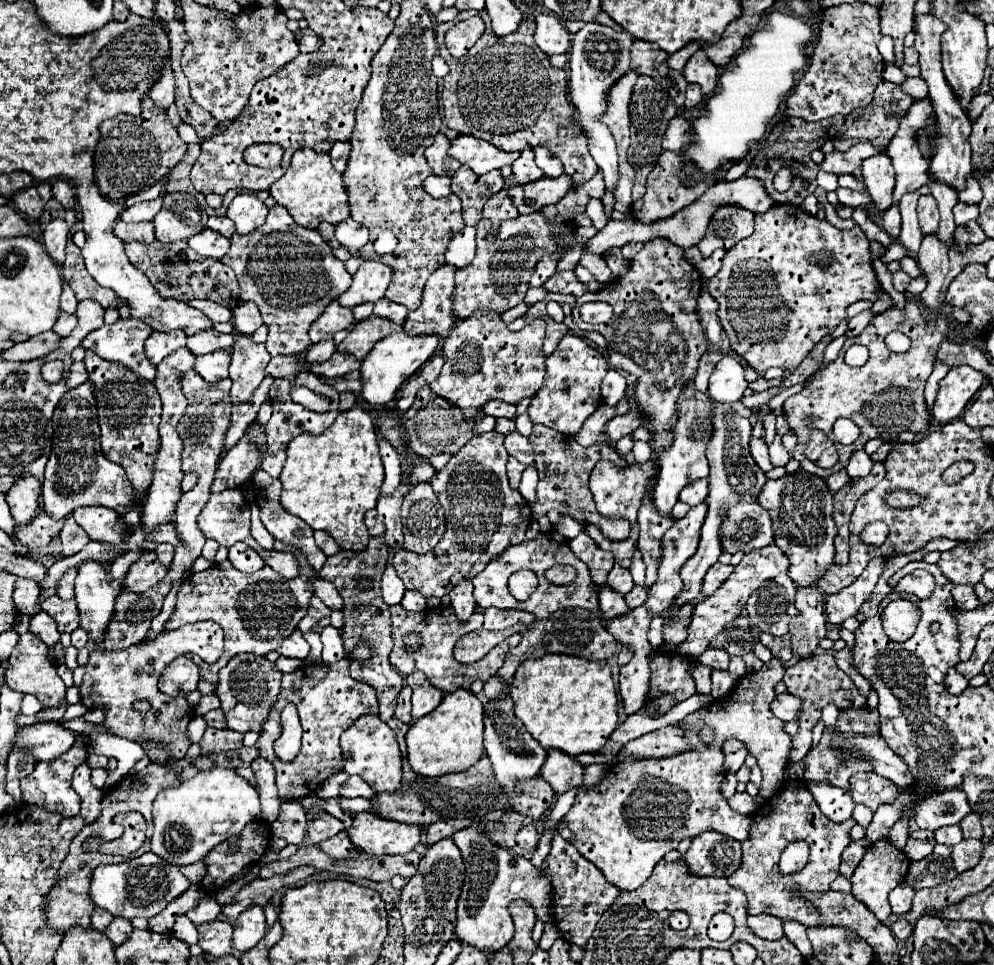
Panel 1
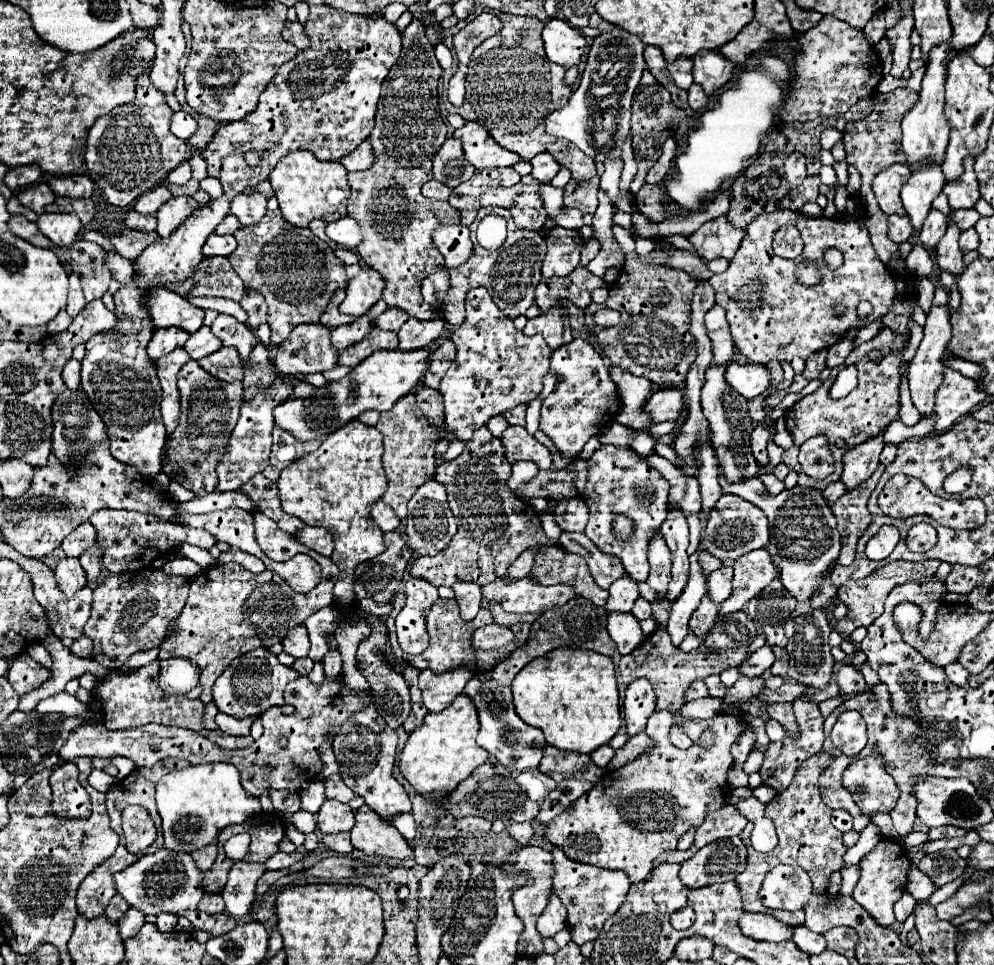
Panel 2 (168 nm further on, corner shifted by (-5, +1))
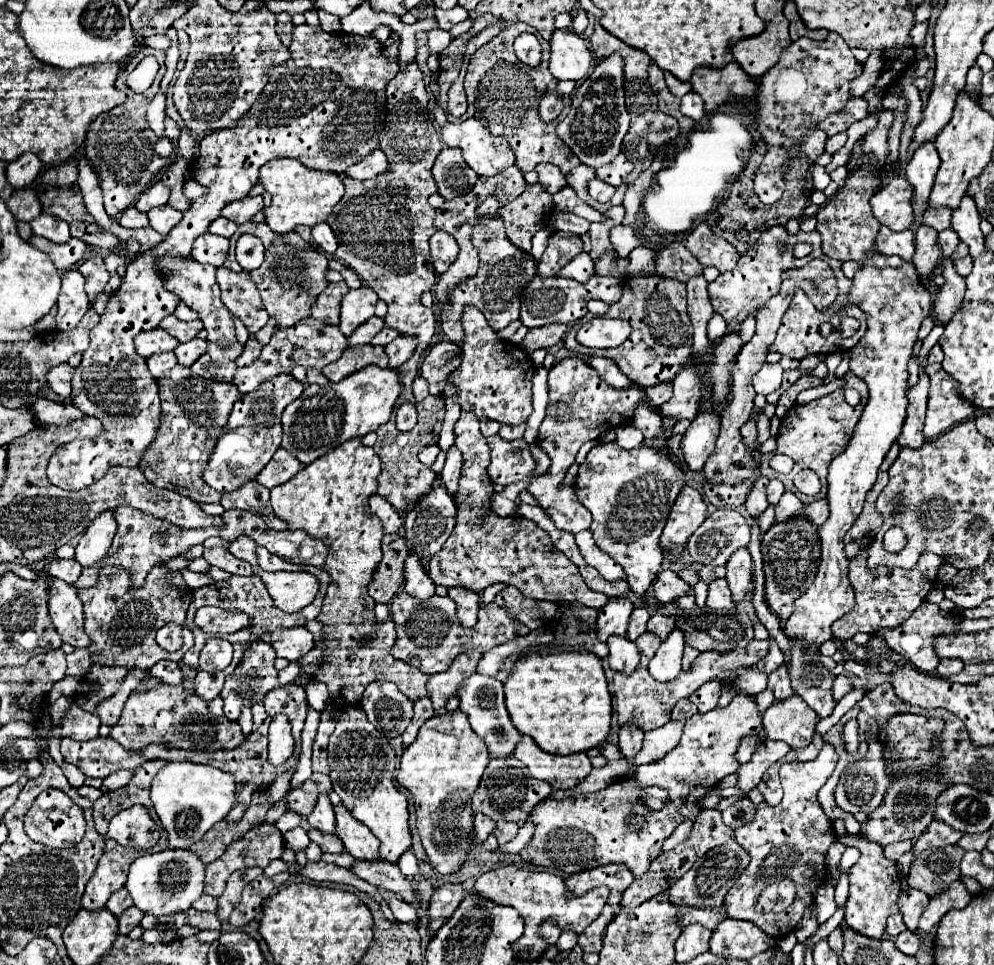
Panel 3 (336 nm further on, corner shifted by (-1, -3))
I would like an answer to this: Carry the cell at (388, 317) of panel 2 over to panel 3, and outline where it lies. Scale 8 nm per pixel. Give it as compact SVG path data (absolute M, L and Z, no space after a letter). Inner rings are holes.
M384 327L384 329L374 337L372 345L384 347L384 345L388 345L392 339L396 339L396 337L398 337L398 331L394 331L394 329L390 329L390 327Z

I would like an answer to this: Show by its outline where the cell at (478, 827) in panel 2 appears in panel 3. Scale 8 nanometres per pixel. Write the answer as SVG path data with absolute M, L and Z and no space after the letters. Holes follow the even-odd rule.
M476 813L474 827L476 827L476 843L484 843L488 839L488 835L494 831L496 823L490 817L486 817L484 813Z

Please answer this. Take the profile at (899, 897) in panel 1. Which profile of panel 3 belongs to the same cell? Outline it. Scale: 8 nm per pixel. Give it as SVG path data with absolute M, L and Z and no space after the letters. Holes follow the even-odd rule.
M900 913L890 915L890 917L888 917L888 925L886 925L886 933L888 933L890 937L896 937L896 935L900 935L902 931L906 931L906 925L904 925L904 921L902 921L902 915L900 915Z

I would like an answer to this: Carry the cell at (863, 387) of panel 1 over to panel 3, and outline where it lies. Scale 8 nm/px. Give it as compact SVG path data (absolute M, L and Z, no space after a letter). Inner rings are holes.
M850 371L844 375L844 379L846 379L846 387L854 387L854 389L858 390L861 396L860 403L858 403L856 407L850 407L850 405L844 401L844 389L840 389L840 391L834 391L834 393L830 393L830 395L826 395L826 397L820 397L820 399L816 399L816 401L810 401L810 403L806 403L806 405L794 405L792 409L788 409L786 417L784 417L782 423L780 423L780 431L778 431L778 437L776 437L776 453L782 453L782 455L792 457L794 469L792 469L788 475L776 473L776 471L772 471L770 465L768 465L768 455L762 455L762 457L760 457L760 475L762 475L762 477L766 477L766 479L780 479L780 481L784 483L786 491L792 491L794 495L798 495L798 493L796 493L798 489L796 489L794 483L792 483L794 475L796 475L798 471L802 471L802 469L812 469L812 471L820 477L820 481L822 481L822 491L820 491L816 497L818 497L818 499L824 499L824 497L826 497L826 489L828 489L828 485L826 485L828 465L830 465L830 461L832 461L836 455L840 455L840 453L846 449L848 441L850 441L852 435L854 435L856 423L858 423L858 419L860 419L860 415L862 415L862 409L864 409L869 397L866 383L862 383L862 381L860 381L858 377L854 377Z

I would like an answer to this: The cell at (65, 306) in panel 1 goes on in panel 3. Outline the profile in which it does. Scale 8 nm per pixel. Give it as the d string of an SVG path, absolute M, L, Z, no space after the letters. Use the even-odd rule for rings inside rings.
M70 269L62 275L62 289L58 297L58 313L56 325L58 329L74 329L80 319L90 309L90 299L84 291L84 277L78 269Z

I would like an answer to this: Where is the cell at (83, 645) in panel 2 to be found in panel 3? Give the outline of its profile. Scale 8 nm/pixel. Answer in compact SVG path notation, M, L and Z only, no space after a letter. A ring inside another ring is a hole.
M76 649L66 659L68 659L68 671L66 673L70 677L84 677L92 665L92 657L90 657L88 649Z

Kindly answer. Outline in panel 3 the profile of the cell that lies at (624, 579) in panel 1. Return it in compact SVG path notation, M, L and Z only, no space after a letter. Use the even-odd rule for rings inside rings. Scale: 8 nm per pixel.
M620 597L620 599L610 599L598 613L596 621L596 633L600 641L606 641L612 635L626 637L626 627L628 627L628 617L632 613L634 605L630 599Z

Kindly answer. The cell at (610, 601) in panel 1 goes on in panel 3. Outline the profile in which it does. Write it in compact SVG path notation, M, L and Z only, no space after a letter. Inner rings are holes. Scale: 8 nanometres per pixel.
M610 637L608 639L608 647L610 647L610 655L608 655L608 663L612 671L618 673L634 673L634 669L638 667L640 661L640 653L636 649L636 645L632 641L628 641L626 637Z

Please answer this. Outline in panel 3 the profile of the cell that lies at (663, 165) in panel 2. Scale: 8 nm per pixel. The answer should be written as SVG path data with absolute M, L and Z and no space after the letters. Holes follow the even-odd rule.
M656 159L634 183L628 185L628 191L624 195L624 209L626 209L626 215L624 215L624 225L634 225L636 223L636 215L638 215L638 209L640 209L640 203L642 203L642 197L646 195L646 191L650 189L650 183L652 183L652 177L662 169L662 159Z

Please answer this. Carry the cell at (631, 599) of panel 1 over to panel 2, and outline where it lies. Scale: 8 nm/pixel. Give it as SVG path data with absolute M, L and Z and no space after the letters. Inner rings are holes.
M638 597L638 601L634 603L634 609L632 609L632 613L634 613L634 617L636 617L638 621L642 621L642 619L648 619L648 617L652 615L652 603L650 603L650 601L646 601L644 597Z

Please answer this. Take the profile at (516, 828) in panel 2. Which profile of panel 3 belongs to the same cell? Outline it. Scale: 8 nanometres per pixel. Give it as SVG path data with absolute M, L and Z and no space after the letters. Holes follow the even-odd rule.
M498 821L498 823L496 823L496 829L494 829L494 835L496 835L498 843L500 843L500 845L504 845L504 843L508 843L510 839L514 839L514 837L516 837L518 829L520 829L520 827L518 827L518 823Z

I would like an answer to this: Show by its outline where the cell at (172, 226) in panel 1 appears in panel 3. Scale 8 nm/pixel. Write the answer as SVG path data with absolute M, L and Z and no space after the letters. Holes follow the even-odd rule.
M162 205L162 207L150 209L148 219L150 219L152 229L156 229L162 235L168 235L170 229L182 219L182 211L176 211L170 205Z

